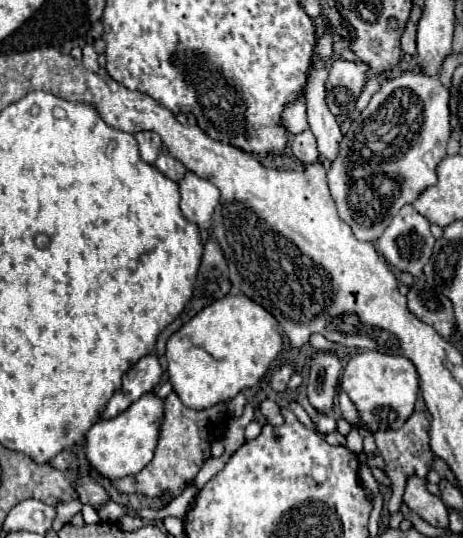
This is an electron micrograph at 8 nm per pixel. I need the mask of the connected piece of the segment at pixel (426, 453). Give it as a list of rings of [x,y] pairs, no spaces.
[[[415,411],[407,423],[397,429],[397,431],[377,431],[375,433],[375,443],[377,443],[377,449],[385,461],[385,469],[387,469],[387,477],[391,479],[391,501],[389,501],[389,513],[397,513],[399,511],[399,505],[401,505],[401,497],[403,497],[403,489],[405,489],[405,483],[411,475],[415,477],[421,477],[425,479],[427,473],[431,471],[431,463],[435,459],[431,447],[429,447],[429,415],[423,413],[423,411]]]

